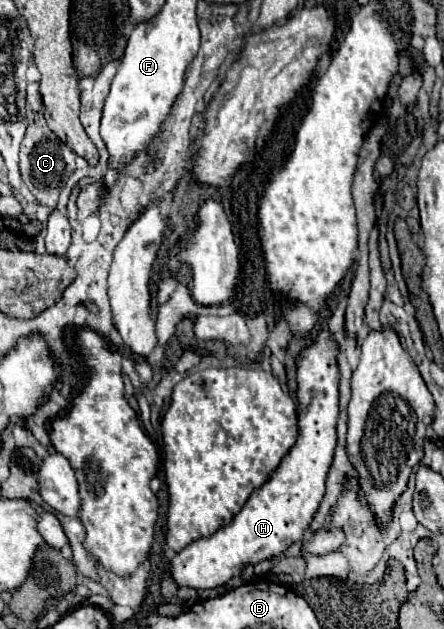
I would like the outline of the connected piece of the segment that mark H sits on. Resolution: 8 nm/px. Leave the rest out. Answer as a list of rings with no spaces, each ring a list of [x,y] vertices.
[[[323,328],[317,340],[301,352],[297,368],[297,414],[299,414],[299,438],[297,444],[283,458],[277,472],[267,484],[257,488],[241,512],[213,536],[199,538],[183,548],[171,560],[171,578],[179,588],[209,590],[219,588],[233,576],[241,574],[247,564],[279,558],[293,542],[303,540],[321,500],[325,494],[327,470],[333,462],[333,450],[337,442],[335,424],[339,416],[339,370],[335,362],[335,344]]]

